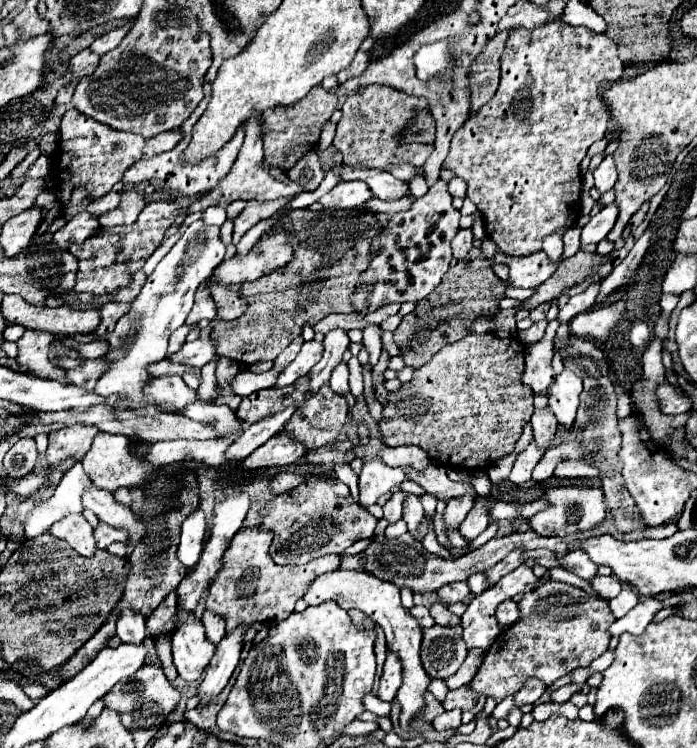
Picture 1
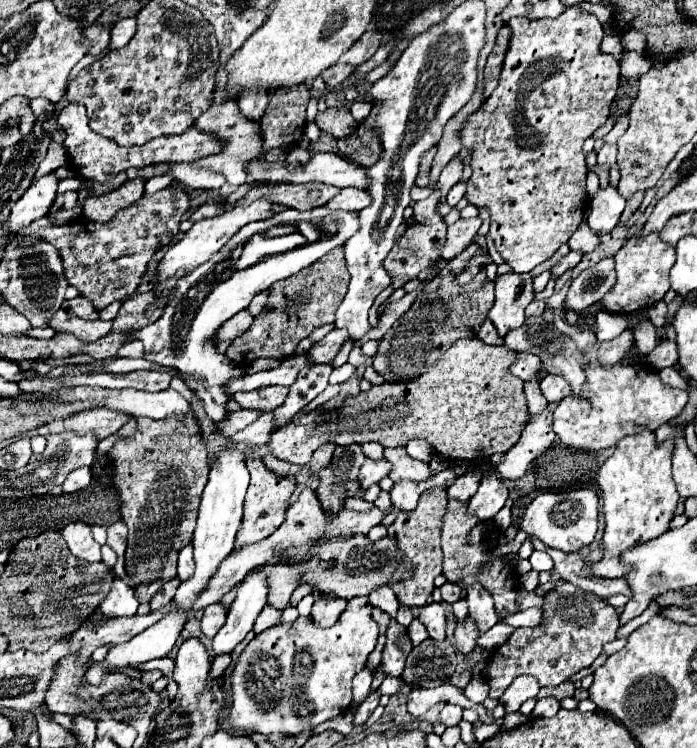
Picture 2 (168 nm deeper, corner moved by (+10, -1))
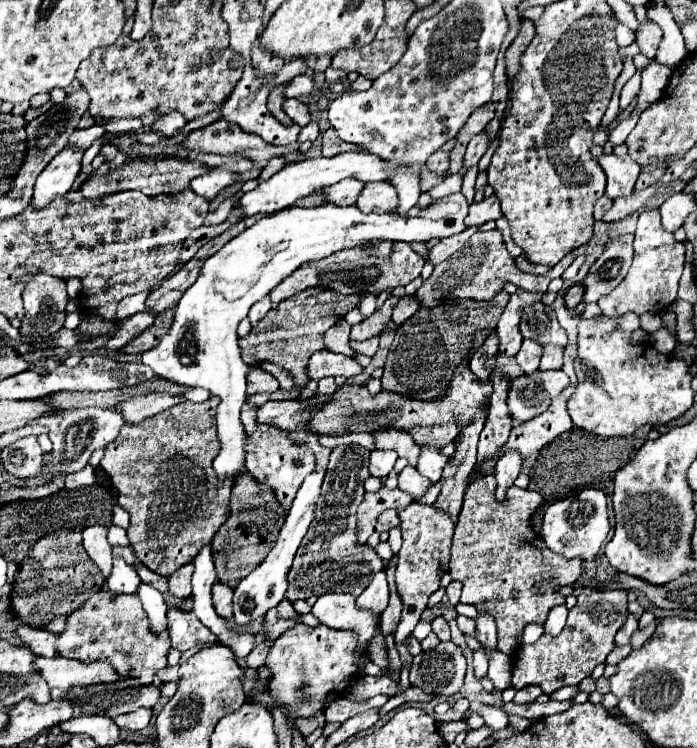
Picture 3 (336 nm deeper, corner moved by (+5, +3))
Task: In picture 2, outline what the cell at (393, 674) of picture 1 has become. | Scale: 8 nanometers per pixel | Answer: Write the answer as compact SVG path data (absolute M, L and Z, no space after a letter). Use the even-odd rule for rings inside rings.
M373 692L373 694L355 710L355 714L353 714L353 724L355 724L355 726L365 724L367 718L369 718L369 716L373 714L373 710L377 708L377 704L379 704L379 694Z

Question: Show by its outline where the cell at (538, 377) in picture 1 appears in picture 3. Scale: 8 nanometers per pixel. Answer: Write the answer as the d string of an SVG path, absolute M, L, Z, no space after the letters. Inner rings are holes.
M524 340L516 360L518 360L518 366L524 370L524 374L534 374L538 370L540 356L542 356L542 346L532 340Z

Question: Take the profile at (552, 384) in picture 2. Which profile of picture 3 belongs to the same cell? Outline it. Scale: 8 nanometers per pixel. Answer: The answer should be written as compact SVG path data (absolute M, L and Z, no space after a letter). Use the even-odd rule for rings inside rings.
M536 370L530 376L520 376L508 392L508 410L516 422L526 422L544 412L550 402L568 386L568 376L562 370Z

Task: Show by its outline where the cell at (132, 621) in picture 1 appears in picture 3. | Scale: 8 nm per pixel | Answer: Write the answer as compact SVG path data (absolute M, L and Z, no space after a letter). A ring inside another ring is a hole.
M114 558L114 568L110 578L106 580L106 588L114 594L138 594L140 578L134 568L130 568L122 558Z

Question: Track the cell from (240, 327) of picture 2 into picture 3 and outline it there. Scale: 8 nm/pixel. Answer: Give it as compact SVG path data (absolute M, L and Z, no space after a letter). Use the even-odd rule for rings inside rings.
M266 296L266 298L262 298L260 302L256 302L252 308L250 308L250 312L248 312L248 320L250 320L250 324L254 326L254 324L258 324L264 316L266 316L266 312L270 310L272 306L270 306L270 298Z

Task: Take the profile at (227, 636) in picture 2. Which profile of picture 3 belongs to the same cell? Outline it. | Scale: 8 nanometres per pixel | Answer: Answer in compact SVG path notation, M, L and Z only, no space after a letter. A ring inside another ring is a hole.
M314 470L312 474L306 476L306 480L302 482L302 486L294 498L294 504L286 516L286 522L284 522L282 530L278 532L278 540L274 540L274 546L268 552L266 560L262 560L262 564L258 564L258 568L254 568L254 572L250 572L246 578L242 578L238 582L238 586L234 588L234 622L238 626L246 626L246 624L262 618L268 610L272 610L284 598L286 588L288 588L286 576L292 566L294 554L300 546L300 540L304 538L304 534L314 518L314 504L320 494L322 478L324 478L324 470Z

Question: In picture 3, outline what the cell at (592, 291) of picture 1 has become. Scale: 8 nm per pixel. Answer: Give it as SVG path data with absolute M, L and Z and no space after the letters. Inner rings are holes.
M632 234L610 240L604 254L590 266L584 284L584 302L598 302L602 296L612 292L626 276L632 264Z

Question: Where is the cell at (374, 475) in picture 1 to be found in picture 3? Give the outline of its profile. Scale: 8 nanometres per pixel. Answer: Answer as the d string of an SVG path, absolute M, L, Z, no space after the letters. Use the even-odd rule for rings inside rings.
M372 450L370 452L370 474L386 478L394 468L398 454L392 450Z

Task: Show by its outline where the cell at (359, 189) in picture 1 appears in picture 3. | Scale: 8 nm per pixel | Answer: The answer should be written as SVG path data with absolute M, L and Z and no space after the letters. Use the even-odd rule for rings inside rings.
M370 182L370 184L364 184L362 192L358 194L358 200L356 200L356 206L362 210L362 212L394 212L396 208L396 190L392 184L386 184L386 182Z

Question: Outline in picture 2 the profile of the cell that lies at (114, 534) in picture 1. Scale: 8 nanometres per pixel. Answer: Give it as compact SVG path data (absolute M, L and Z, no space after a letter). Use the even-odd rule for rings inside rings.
M119 520L107 528L107 534L109 534L107 544L117 552L117 566L113 568L113 572L115 572L115 576L125 578L127 574L125 574L123 566L125 566L125 548L127 548L127 526Z

